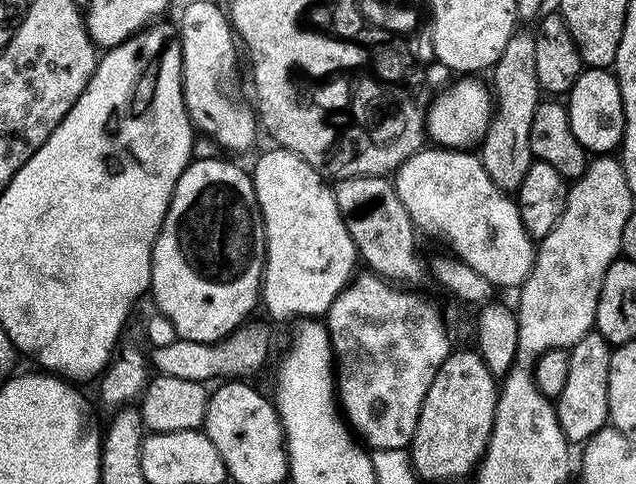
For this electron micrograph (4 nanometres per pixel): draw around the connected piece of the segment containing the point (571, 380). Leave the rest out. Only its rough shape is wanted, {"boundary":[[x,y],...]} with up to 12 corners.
{"boundary":[[601,333],[568,350],[555,398],[570,443],[609,424],[613,346]]}

